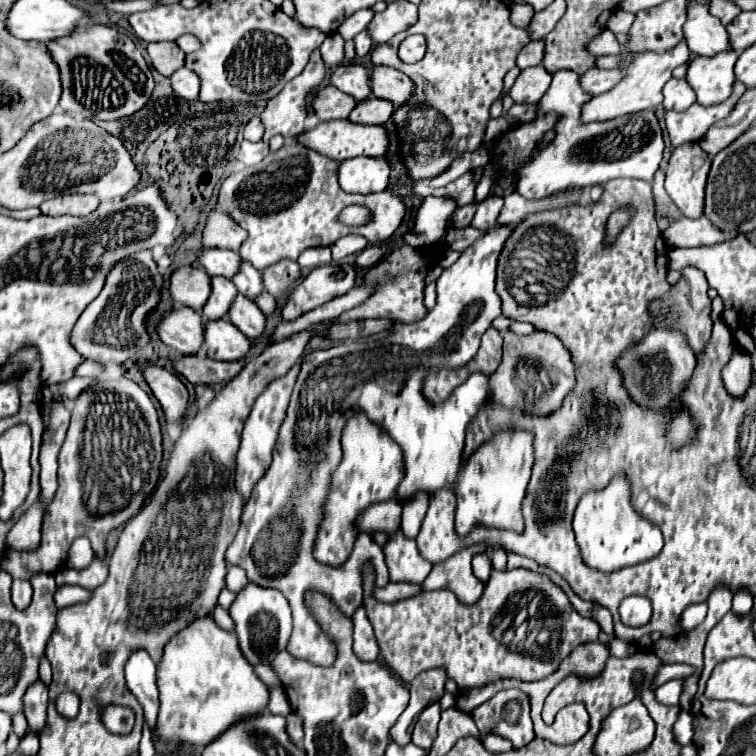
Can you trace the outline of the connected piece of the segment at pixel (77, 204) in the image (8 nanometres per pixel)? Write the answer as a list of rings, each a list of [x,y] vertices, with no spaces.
[[[60,195],[56,199],[50,199],[50,201],[44,201],[40,205],[40,211],[44,215],[90,215],[96,207],[98,207],[98,199],[96,195]]]

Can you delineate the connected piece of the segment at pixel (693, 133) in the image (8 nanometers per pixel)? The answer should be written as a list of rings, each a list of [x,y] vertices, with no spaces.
[[[734,81],[732,95],[726,101],[718,103],[718,105],[702,107],[700,103],[694,103],[684,113],[668,111],[666,113],[666,129],[668,129],[668,135],[670,135],[672,147],[678,147],[682,143],[700,141],[704,137],[704,133],[712,127],[712,123],[716,123],[720,119],[726,119],[732,113],[736,101],[740,99],[740,95],[744,91],[746,91],[744,83]]]

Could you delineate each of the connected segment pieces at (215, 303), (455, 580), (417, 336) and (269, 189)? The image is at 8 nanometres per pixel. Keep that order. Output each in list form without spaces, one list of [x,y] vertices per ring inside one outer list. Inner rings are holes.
[[[220,275],[210,277],[210,285],[212,285],[210,297],[208,297],[206,305],[202,307],[204,321],[212,321],[212,319],[226,317],[228,307],[232,303],[234,295],[238,293],[236,287],[234,287],[234,283],[230,279],[226,279],[226,277],[220,277]]]
[[[484,545],[464,547],[446,561],[432,567],[430,575],[422,583],[423,591],[452,589],[462,603],[474,603],[480,599],[484,585],[472,575],[470,561],[476,553],[484,553]]]
[[[512,225],[490,229],[462,251],[452,267],[444,269],[436,285],[436,307],[426,319],[410,325],[394,323],[386,337],[350,341],[348,345],[344,341],[330,349],[308,353],[300,361],[302,371],[294,387],[288,415],[280,427],[274,461],[264,479],[254,487],[252,499],[244,505],[240,531],[226,551],[226,561],[242,567],[248,581],[274,587],[288,599],[294,625],[286,647],[290,655],[314,665],[330,665],[336,659],[334,645],[302,603],[306,589],[328,593],[338,609],[350,617],[362,605],[364,563],[374,567],[378,587],[388,584],[382,547],[372,541],[370,533],[360,533],[356,537],[350,559],[340,567],[330,567],[312,559],[312,539],[316,535],[316,519],[320,519],[320,503],[324,503],[328,479],[340,461],[340,431],[352,415],[352,409],[364,409],[370,421],[384,425],[390,435],[398,435],[398,443],[404,447],[406,467],[404,483],[400,483],[400,499],[408,499],[416,491],[434,493],[442,487],[452,487],[457,497],[455,529],[458,535],[466,535],[476,523],[522,531],[520,501],[524,499],[534,463],[532,435],[522,429],[496,433],[470,457],[462,471],[460,457],[466,427],[490,399],[488,377],[470,375],[464,385],[440,403],[430,401],[422,393],[428,371],[466,365],[472,355],[476,355],[482,333],[490,327],[492,319],[502,313],[494,281],[498,257],[512,231]],[[254,545],[260,549],[260,555],[254,555]],[[274,551],[280,551],[280,557],[274,557]]]
[[[294,139],[290,145],[264,157],[256,167],[244,167],[240,173],[226,177],[218,193],[218,207],[248,231],[248,239],[240,247],[240,257],[262,271],[280,259],[298,259],[304,249],[330,247],[350,233],[366,237],[370,245],[386,241],[404,217],[404,201],[388,191],[368,195],[346,193],[338,185],[336,167],[336,161],[304,149]],[[350,203],[362,203],[372,209],[370,227],[346,227],[336,221],[338,213]]]

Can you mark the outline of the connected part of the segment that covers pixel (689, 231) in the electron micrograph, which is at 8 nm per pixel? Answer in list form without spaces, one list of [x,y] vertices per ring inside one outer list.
[[[680,217],[680,221],[672,223],[664,231],[664,239],[674,247],[700,247],[700,245],[712,245],[724,239],[734,237],[736,233],[722,233],[720,229],[712,227],[706,217],[700,219],[686,219]]]

